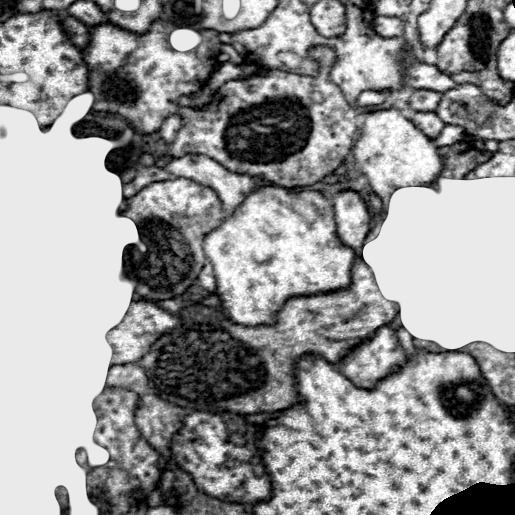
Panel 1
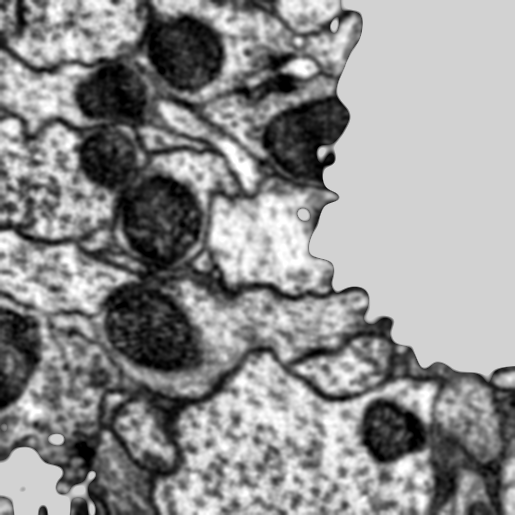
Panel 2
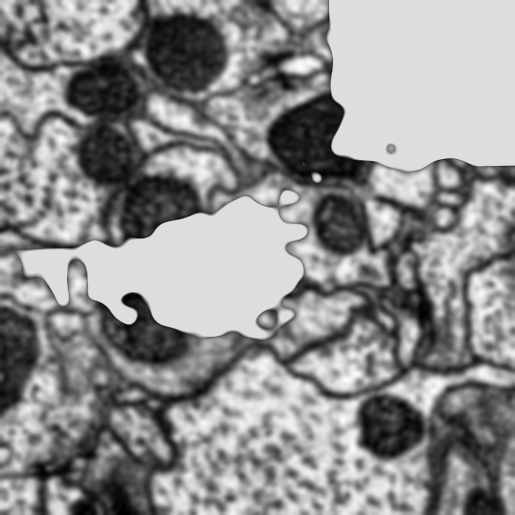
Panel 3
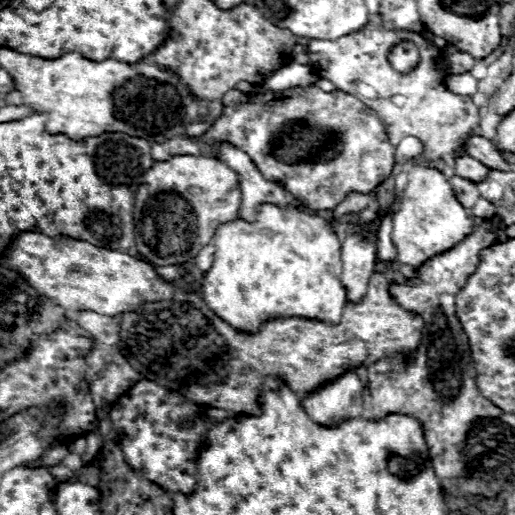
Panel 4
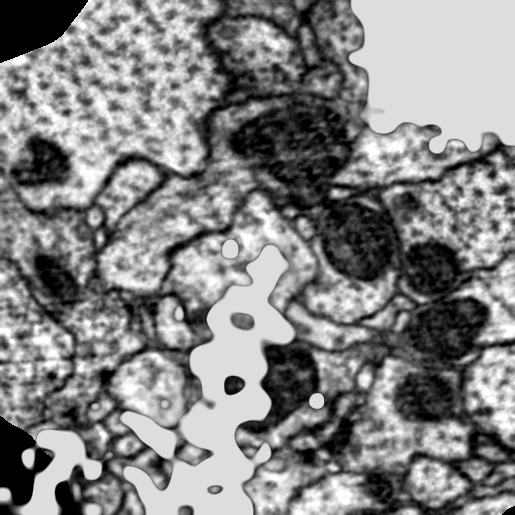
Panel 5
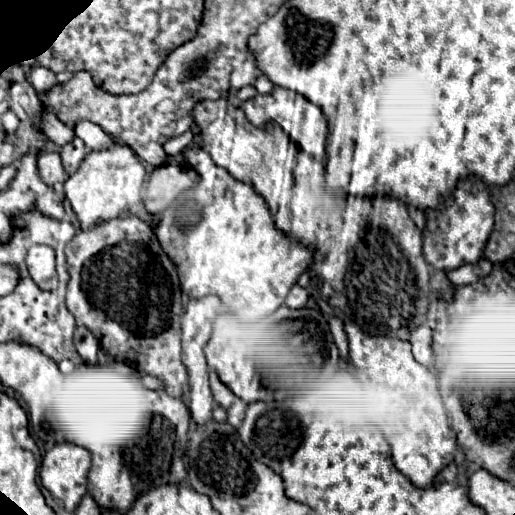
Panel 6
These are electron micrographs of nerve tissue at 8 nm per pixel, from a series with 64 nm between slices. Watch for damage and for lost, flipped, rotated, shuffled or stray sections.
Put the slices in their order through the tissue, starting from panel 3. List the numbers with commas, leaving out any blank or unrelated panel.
3, 2, 6, 5, 1, 4

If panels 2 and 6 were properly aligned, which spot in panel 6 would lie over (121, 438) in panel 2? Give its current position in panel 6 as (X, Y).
(483, 244)

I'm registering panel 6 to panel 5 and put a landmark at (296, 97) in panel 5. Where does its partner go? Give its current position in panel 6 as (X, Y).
(422, 268)

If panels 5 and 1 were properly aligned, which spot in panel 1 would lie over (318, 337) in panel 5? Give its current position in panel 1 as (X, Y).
(213, 168)

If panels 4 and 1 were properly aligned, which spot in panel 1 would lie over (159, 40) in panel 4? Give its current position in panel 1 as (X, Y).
(92, 86)

